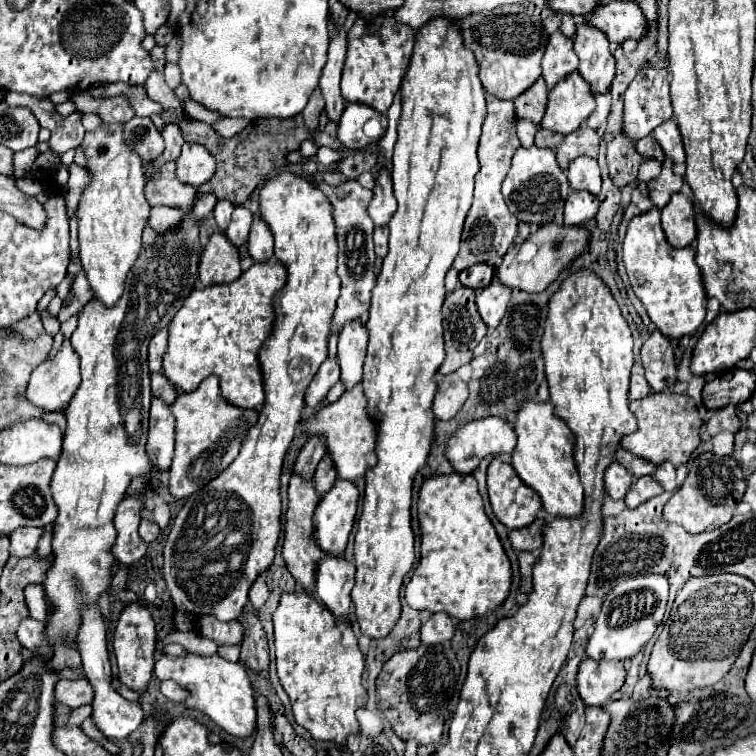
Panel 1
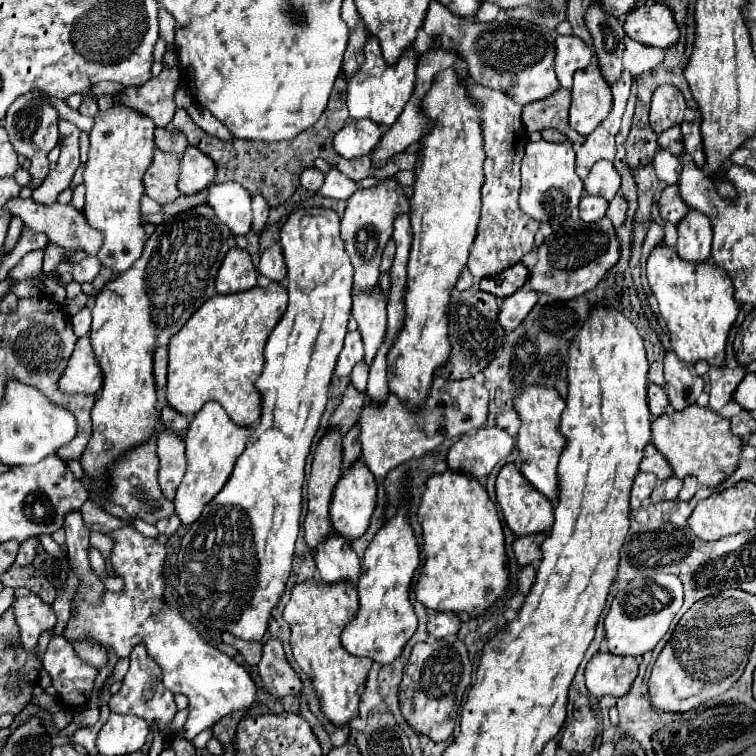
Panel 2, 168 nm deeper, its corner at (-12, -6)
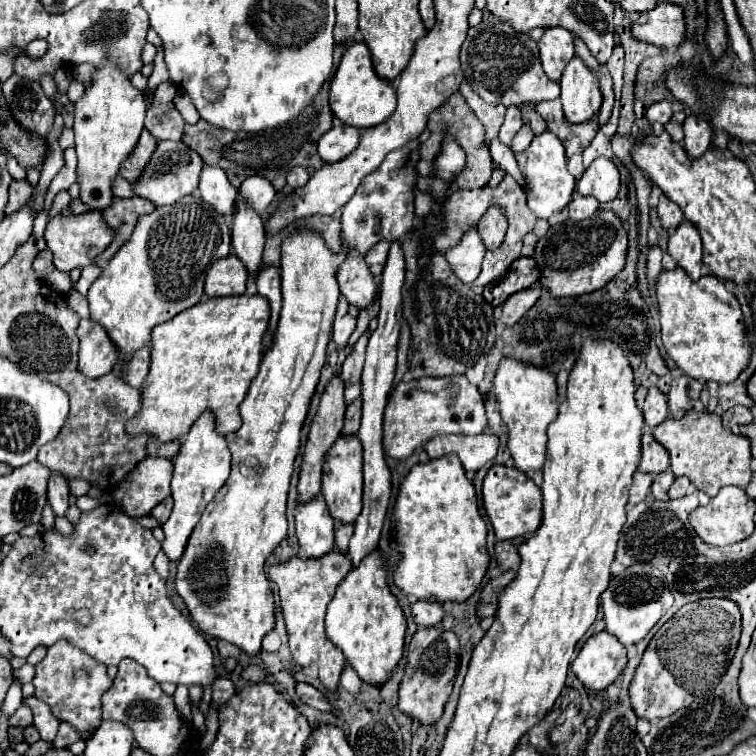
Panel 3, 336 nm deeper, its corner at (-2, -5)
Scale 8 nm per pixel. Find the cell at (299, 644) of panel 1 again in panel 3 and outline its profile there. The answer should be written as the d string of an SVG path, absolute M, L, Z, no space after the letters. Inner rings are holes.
M334 546L330 554L324 554L322 558L302 558L292 556L284 564L272 566L268 570L270 580L278 586L280 594L280 608L284 612L288 636L290 636L290 652L296 664L302 668L310 666L312 662L318 666L318 678L328 690L336 690L342 668L346 664L344 654L326 638L324 630L324 614L328 602L334 598L334 592L338 584L344 580L344 576L352 570L350 560L346 554Z

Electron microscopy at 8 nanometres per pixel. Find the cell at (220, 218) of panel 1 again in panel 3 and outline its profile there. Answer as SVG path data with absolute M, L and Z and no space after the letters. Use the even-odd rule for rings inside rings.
M204 166L200 174L200 194L204 202L212 204L220 214L230 216L238 200L238 190L228 182L226 174L218 166Z

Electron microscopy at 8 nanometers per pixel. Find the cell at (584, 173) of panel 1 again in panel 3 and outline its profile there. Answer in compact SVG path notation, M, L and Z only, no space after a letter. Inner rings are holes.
M608 158L594 160L584 176L578 180L578 192L582 196L594 196L598 202L610 202L618 196L620 172Z

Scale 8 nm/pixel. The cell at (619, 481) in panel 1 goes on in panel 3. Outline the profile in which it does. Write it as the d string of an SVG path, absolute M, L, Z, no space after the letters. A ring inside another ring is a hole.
M640 470L634 474L634 482L632 482L632 488L630 488L630 500L628 500L630 506L634 506L634 504L638 504L646 498L646 494L652 486L652 480L654 480L652 474L646 474L646 472L640 472Z

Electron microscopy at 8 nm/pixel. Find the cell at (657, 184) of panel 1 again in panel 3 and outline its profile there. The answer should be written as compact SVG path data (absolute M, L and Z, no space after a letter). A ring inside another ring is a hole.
M660 196L660 204L658 204L658 218L660 218L660 224L666 228L666 230L676 230L680 226L680 222L684 220L684 212L680 210L678 204L674 204L672 200L668 200L666 196Z

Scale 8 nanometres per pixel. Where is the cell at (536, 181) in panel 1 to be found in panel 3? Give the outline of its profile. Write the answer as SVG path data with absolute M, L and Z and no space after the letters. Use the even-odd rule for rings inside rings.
M544 132L540 136L534 136L532 144L528 146L528 150L516 154L520 172L524 174L526 182L528 182L528 208L538 216L548 220L554 212L562 210L568 206L572 190L574 190L574 176L570 176L568 168L566 168L566 156L564 156L564 146L558 140L558 136L554 136L552 132Z

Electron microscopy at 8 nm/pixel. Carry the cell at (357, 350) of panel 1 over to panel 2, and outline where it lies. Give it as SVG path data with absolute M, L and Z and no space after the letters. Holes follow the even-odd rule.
M380 287L372 291L372 295L364 295L358 289L354 289L352 295L352 317L358 323L358 331L362 335L364 343L364 363L370 365L374 361L376 351L384 345L386 339L386 303L380 295Z

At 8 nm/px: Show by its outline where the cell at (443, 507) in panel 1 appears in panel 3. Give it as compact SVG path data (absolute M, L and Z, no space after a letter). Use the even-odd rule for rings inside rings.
M454 454L416 464L404 476L392 522L400 554L400 564L392 580L404 594L418 598L418 602L412 604L414 622L420 628L436 626L444 616L444 608L438 602L464 602L478 590L488 568L486 522L478 512L474 486Z

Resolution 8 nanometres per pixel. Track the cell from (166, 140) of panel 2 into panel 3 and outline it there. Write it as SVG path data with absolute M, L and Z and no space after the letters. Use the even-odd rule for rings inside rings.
M152 102L146 112L146 124L156 140L180 140L184 132L184 118L174 104Z

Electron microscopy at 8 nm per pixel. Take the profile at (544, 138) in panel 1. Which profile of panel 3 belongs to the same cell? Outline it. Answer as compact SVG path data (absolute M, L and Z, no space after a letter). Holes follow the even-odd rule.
M522 104L520 110L522 110L522 120L524 120L524 124L528 124L528 126L534 130L534 134L546 132L546 122L544 122L544 118L534 110L534 104Z

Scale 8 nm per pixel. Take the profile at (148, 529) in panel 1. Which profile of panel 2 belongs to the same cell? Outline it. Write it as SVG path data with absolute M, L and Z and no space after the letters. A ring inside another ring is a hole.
M172 515L172 517L168 517L168 519L162 519L162 521L158 521L158 523L156 523L158 531L160 531L162 535L166 535L166 537L174 535L174 533L176 533L176 529L178 529L178 525L180 525L180 519L178 519L178 515Z

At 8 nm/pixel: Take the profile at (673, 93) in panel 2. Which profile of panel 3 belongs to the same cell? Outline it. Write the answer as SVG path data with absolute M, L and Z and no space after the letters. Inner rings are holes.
M666 100L654 102L652 106L648 106L646 116L648 116L650 122L662 122L662 124L666 124L666 122L672 118L672 106L670 106L670 102L666 102Z

